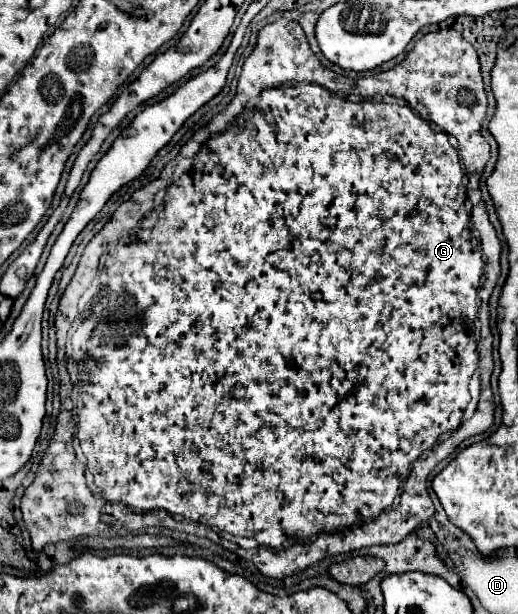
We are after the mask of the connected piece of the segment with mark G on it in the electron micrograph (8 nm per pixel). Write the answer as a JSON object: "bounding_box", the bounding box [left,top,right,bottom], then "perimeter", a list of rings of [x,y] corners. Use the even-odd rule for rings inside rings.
{"bounding_box":[20,18,502,582],"perimeter":[[[278,18],[276,22],[266,24],[266,26],[258,32],[258,44],[256,44],[254,52],[246,58],[244,68],[242,68],[242,76],[240,76],[240,80],[238,80],[238,92],[236,92],[238,104],[246,104],[250,98],[256,98],[258,94],[260,94],[258,104],[256,104],[252,110],[246,108],[242,114],[238,114],[238,118],[234,118],[234,122],[230,122],[230,130],[224,130],[222,134],[214,134],[214,138],[210,138],[210,142],[206,142],[206,146],[202,146],[202,150],[198,150],[198,154],[194,154],[194,158],[186,158],[186,160],[182,162],[182,166],[186,166],[186,168],[176,168],[174,178],[172,178],[170,186],[166,188],[166,194],[164,194],[162,204],[154,206],[154,210],[150,210],[150,212],[146,214],[148,200],[152,198],[152,196],[148,196],[150,188],[148,188],[148,184],[146,184],[144,188],[136,190],[130,200],[126,200],[126,202],[122,202],[122,204],[118,206],[118,210],[116,210],[114,216],[112,216],[112,228],[110,228],[110,222],[108,222],[108,224],[96,234],[96,238],[92,238],[92,242],[86,246],[86,250],[84,250],[84,254],[82,254],[82,258],[80,258],[80,264],[78,264],[78,268],[76,268],[76,272],[74,272],[74,276],[72,276],[72,280],[70,280],[70,284],[66,286],[66,290],[64,290],[64,294],[62,294],[62,298],[60,298],[60,306],[58,306],[58,310],[56,310],[54,324],[56,336],[58,336],[58,356],[56,356],[56,362],[58,362],[58,368],[60,368],[60,398],[62,398],[62,406],[60,406],[60,414],[58,414],[58,418],[56,418],[56,430],[54,430],[54,436],[52,436],[52,440],[50,440],[50,446],[44,450],[44,456],[42,456],[42,460],[40,460],[36,478],[34,478],[34,482],[26,488],[26,492],[24,492],[24,496],[22,496],[22,504],[20,504],[22,518],[24,518],[24,524],[26,524],[26,530],[30,532],[30,540],[32,540],[34,552],[40,552],[46,544],[56,544],[56,542],[70,540],[70,538],[80,538],[80,536],[94,536],[94,534],[98,534],[98,520],[102,520],[100,498],[86,486],[84,464],[80,464],[78,458],[76,458],[76,452],[74,452],[74,446],[72,446],[74,424],[76,424],[76,438],[80,440],[80,448],[82,448],[82,452],[84,452],[84,456],[86,456],[86,460],[88,460],[86,466],[92,470],[92,474],[94,474],[94,484],[100,488],[102,496],[104,496],[108,502],[122,502],[122,504],[130,506],[132,510],[136,510],[136,512],[138,512],[138,520],[142,520],[142,530],[148,528],[148,526],[156,526],[156,510],[152,510],[152,508],[160,508],[160,510],[166,510],[166,512],[170,512],[170,514],[180,514],[180,516],[184,516],[184,518],[188,518],[188,520],[192,520],[192,522],[202,522],[202,524],[206,524],[206,526],[218,526],[218,530],[226,530],[228,534],[232,534],[232,536],[230,536],[230,550],[238,550],[238,554],[242,554],[242,574],[248,572],[248,558],[250,558],[250,582],[252,582],[252,564],[254,564],[254,572],[260,572],[260,574],[264,574],[266,578],[282,580],[284,576],[296,574],[296,572],[300,572],[300,570],[304,570],[304,568],[308,568],[308,566],[320,562],[320,560],[322,560],[324,556],[328,556],[328,554],[348,552],[348,550],[340,550],[340,548],[356,548],[356,544],[352,546],[352,538],[358,536],[354,524],[362,524],[362,522],[366,522],[366,520],[372,520],[372,518],[376,518],[384,508],[392,506],[396,494],[400,492],[402,482],[406,480],[406,476],[408,476],[410,470],[412,470],[412,464],[414,464],[424,452],[428,452],[428,450],[438,442],[438,438],[440,438],[442,434],[446,434],[446,432],[452,434],[452,432],[460,426],[460,422],[462,422],[462,414],[464,414],[464,410],[466,410],[466,406],[468,406],[468,402],[470,402],[468,382],[470,382],[470,376],[474,374],[474,370],[476,370],[476,366],[478,366],[476,338],[474,338],[474,322],[476,322],[476,312],[478,312],[478,304],[476,304],[478,298],[480,298],[480,302],[482,302],[480,312],[478,312],[478,318],[480,318],[480,322],[482,322],[482,336],[480,336],[480,342],[478,342],[478,352],[482,354],[482,366],[480,366],[480,370],[482,370],[482,376],[480,376],[480,378],[482,378],[482,394],[480,394],[478,410],[476,410],[476,414],[474,414],[470,420],[462,422],[462,426],[460,426],[446,442],[436,444],[430,458],[446,458],[462,440],[466,440],[466,438],[470,438],[470,436],[476,436],[476,434],[480,434],[480,432],[486,432],[486,430],[492,426],[492,422],[494,422],[494,402],[492,402],[492,390],[490,390],[490,374],[492,374],[492,332],[490,332],[488,300],[490,300],[492,290],[494,290],[494,286],[496,286],[496,282],[498,282],[498,276],[500,276],[502,244],[500,244],[500,240],[498,240],[498,236],[496,236],[494,226],[492,226],[490,220],[488,220],[486,206],[484,206],[484,202],[482,202],[480,188],[478,188],[480,174],[482,174],[486,162],[490,160],[490,146],[488,146],[488,142],[486,142],[486,140],[482,138],[482,134],[480,134],[480,124],[482,124],[482,120],[484,120],[484,116],[486,116],[488,100],[486,100],[486,92],[484,92],[484,84],[482,84],[482,70],[480,70],[478,54],[476,54],[476,50],[472,48],[472,44],[466,42],[466,40],[464,40],[458,32],[454,32],[454,30],[440,30],[440,32],[424,34],[424,36],[414,44],[414,48],[408,52],[408,56],[404,58],[404,62],[400,62],[396,68],[392,68],[392,70],[386,72],[380,72],[380,74],[374,74],[374,76],[361,77],[354,82],[350,82],[350,78],[336,76],[332,70],[328,70],[326,66],[322,66],[322,62],[320,62],[320,60],[316,58],[316,54],[310,50],[308,40],[306,40],[306,36],[304,36],[304,32],[302,32],[302,28],[298,26],[296,20]],[[291,82],[317,83],[320,84],[320,86],[298,86],[298,84],[294,84],[294,86],[283,86]],[[326,88],[332,90],[332,92],[346,92],[346,94],[355,92],[363,97],[373,97],[376,94],[382,94],[382,96],[390,94],[390,96],[396,96],[396,98],[399,97],[402,98],[402,100],[406,100],[406,102],[410,102],[410,106],[412,106],[414,110],[418,110],[418,114],[420,114],[422,118],[426,118],[426,120],[418,118],[408,106],[386,104],[386,102],[374,102],[374,100],[350,102],[350,100],[346,100],[346,98],[340,98],[340,96],[330,94]],[[428,122],[434,122],[434,124],[440,126],[444,132],[456,136],[456,138],[458,138],[458,152],[456,152],[456,148],[450,146],[448,136],[446,136],[444,132],[432,130],[432,126],[430,126]],[[458,154],[460,154],[462,164],[464,164],[464,168],[466,168],[466,172],[468,172],[468,178],[470,178],[468,194],[470,194],[470,202],[472,202],[472,206],[474,206],[474,208],[472,208],[472,218],[474,218],[474,228],[480,232],[482,248],[484,248],[484,252],[486,252],[486,256],[488,256],[486,272],[484,272],[484,262],[482,262],[482,256],[480,256],[480,250],[478,250],[480,240],[474,236],[474,232],[472,232],[472,228],[470,228],[470,216],[468,216],[468,212],[466,212],[466,208],[464,208],[466,188],[462,186],[462,178],[464,178],[464,176],[462,176],[462,166],[460,166]],[[482,274],[486,276],[486,280],[484,280],[484,284],[482,284],[482,288],[480,288],[480,294],[478,294],[478,282],[482,280]],[[238,536],[254,538],[258,544],[254,544],[254,546],[242,546],[242,542],[240,542]]]}

